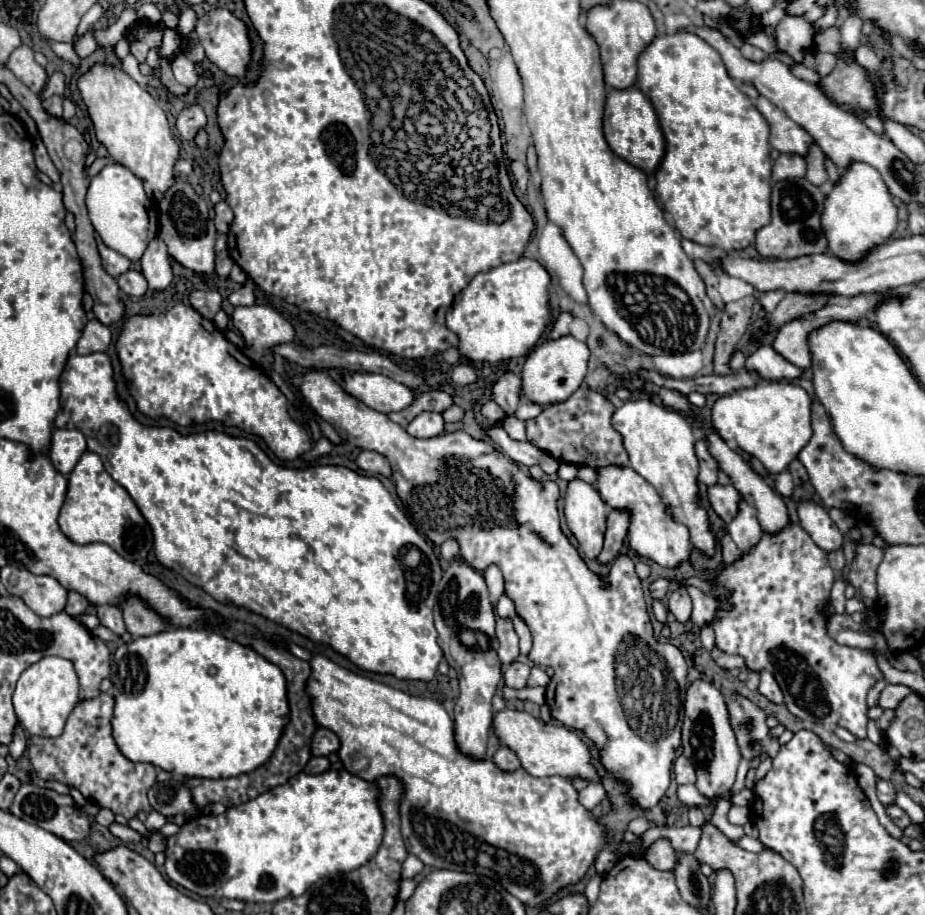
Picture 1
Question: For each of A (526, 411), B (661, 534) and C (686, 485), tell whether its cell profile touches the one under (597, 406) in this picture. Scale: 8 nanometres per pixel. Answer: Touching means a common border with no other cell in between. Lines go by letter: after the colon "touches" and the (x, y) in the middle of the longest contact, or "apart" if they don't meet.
A: touches (536, 416)
B: touches (612, 465)
C: touches (620, 436)

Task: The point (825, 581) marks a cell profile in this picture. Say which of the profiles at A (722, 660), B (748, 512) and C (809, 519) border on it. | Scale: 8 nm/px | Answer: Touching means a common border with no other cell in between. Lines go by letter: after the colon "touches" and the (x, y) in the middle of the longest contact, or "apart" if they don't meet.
A: touches (731, 654)
B: touches (755, 544)
C: touches (811, 538)

